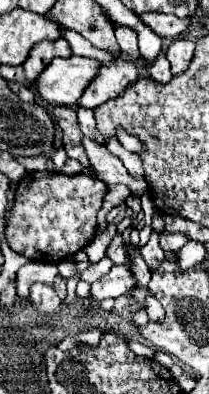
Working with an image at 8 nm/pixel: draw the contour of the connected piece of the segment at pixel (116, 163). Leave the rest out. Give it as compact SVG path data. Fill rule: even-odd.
M82 137L82 147L84 147L86 155L88 155L90 165L96 171L96 177L106 183L106 185L124 183L136 195L142 195L148 189L144 179L134 179L134 177L128 175L128 171L122 165L122 161L116 155L112 155L106 149L106 145L100 145L100 143L96 143L96 141L88 139L88 137Z

